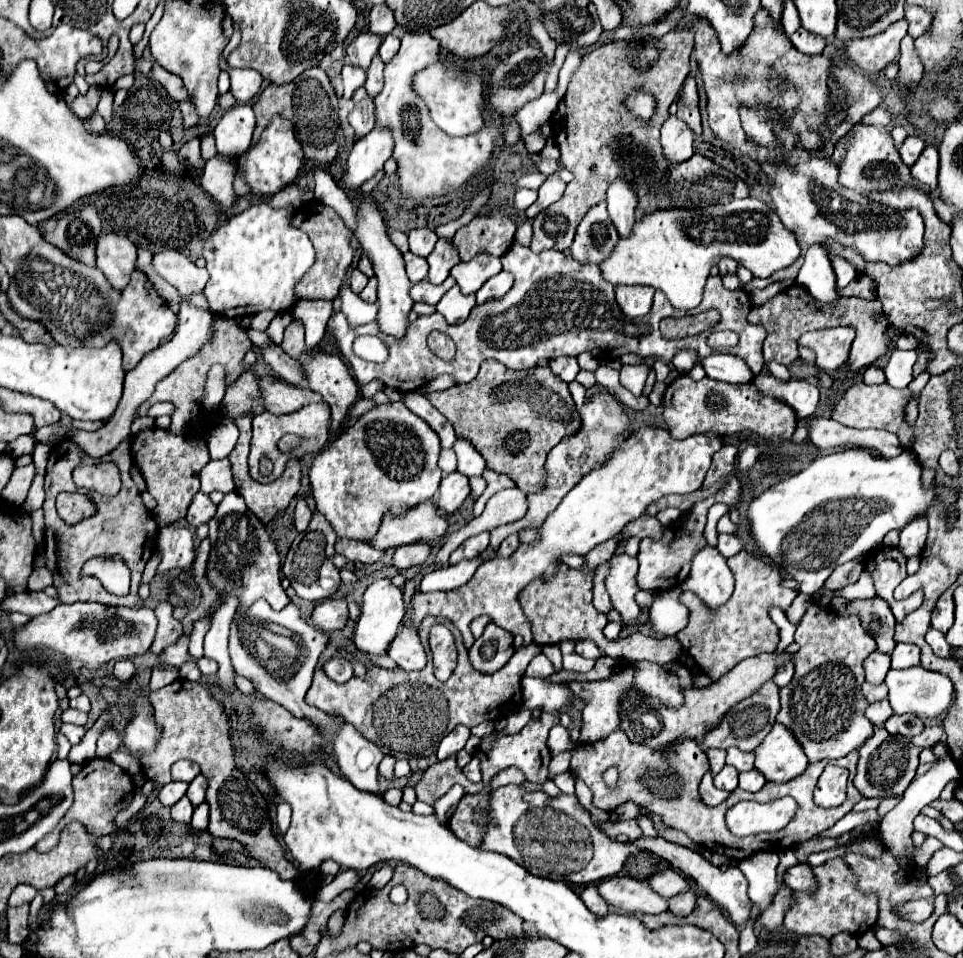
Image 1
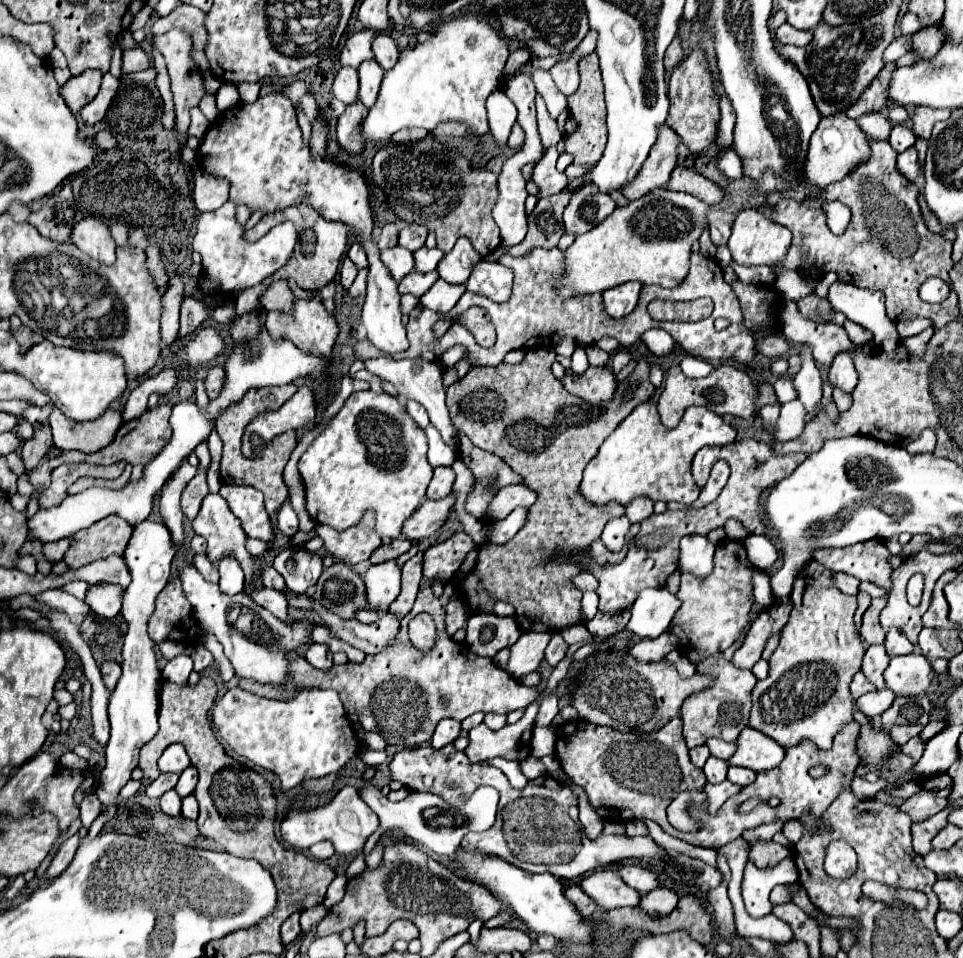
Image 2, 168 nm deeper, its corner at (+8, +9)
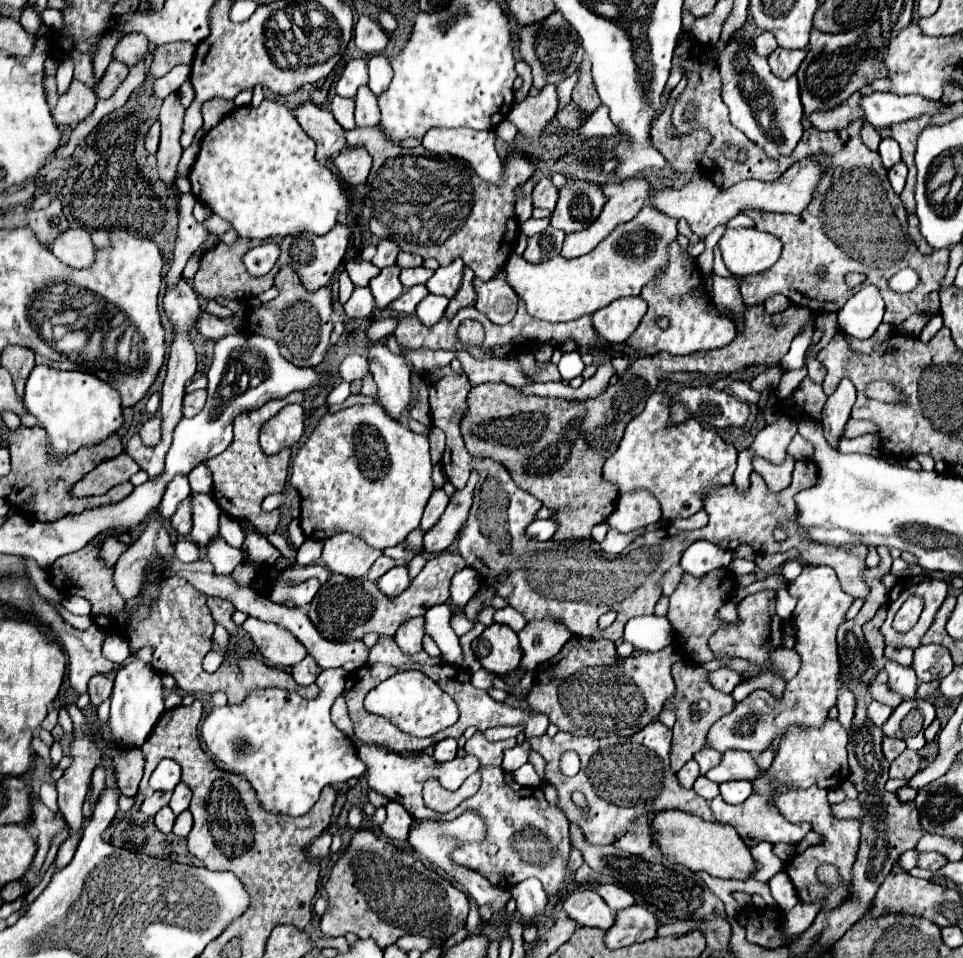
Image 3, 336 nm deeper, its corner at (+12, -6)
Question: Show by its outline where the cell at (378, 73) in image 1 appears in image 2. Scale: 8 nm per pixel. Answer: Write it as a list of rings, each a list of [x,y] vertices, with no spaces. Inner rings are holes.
[[[365,60],[359,68],[359,100],[371,108],[377,100],[377,92],[383,80],[383,68],[377,60]]]

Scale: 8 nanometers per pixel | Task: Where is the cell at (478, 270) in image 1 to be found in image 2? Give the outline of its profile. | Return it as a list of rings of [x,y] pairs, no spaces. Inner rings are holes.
[[[459,238],[455,248],[443,256],[443,260],[437,266],[439,276],[449,284],[465,284],[471,276],[475,264],[483,262],[483,256],[473,250],[473,244],[469,238]]]

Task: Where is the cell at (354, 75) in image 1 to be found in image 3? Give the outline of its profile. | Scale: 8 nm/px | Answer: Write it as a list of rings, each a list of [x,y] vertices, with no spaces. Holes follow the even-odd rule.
[[[339,95],[331,101],[331,113],[335,115],[337,123],[345,129],[353,129],[357,127],[355,125],[355,119],[353,119],[353,111],[355,111],[355,101],[351,99],[341,99]]]

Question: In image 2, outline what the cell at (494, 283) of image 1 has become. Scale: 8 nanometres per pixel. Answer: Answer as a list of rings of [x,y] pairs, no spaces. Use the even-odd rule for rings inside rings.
[[[497,262],[477,264],[467,280],[467,290],[493,302],[505,302],[511,296],[513,272]]]

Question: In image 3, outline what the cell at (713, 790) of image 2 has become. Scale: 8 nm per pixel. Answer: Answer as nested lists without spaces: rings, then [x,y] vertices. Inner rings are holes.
[[[755,793],[739,805],[727,805],[721,797],[715,797],[711,801],[711,813],[717,821],[731,823],[731,827],[737,829],[739,837],[749,847],[753,847],[761,841],[767,841],[767,843],[773,843],[773,845],[779,843],[779,841],[789,841],[791,845],[797,845],[811,831],[809,823],[789,823],[787,819],[783,819],[783,815],[773,805],[769,805],[767,797],[761,797],[761,795],[755,795]]]

